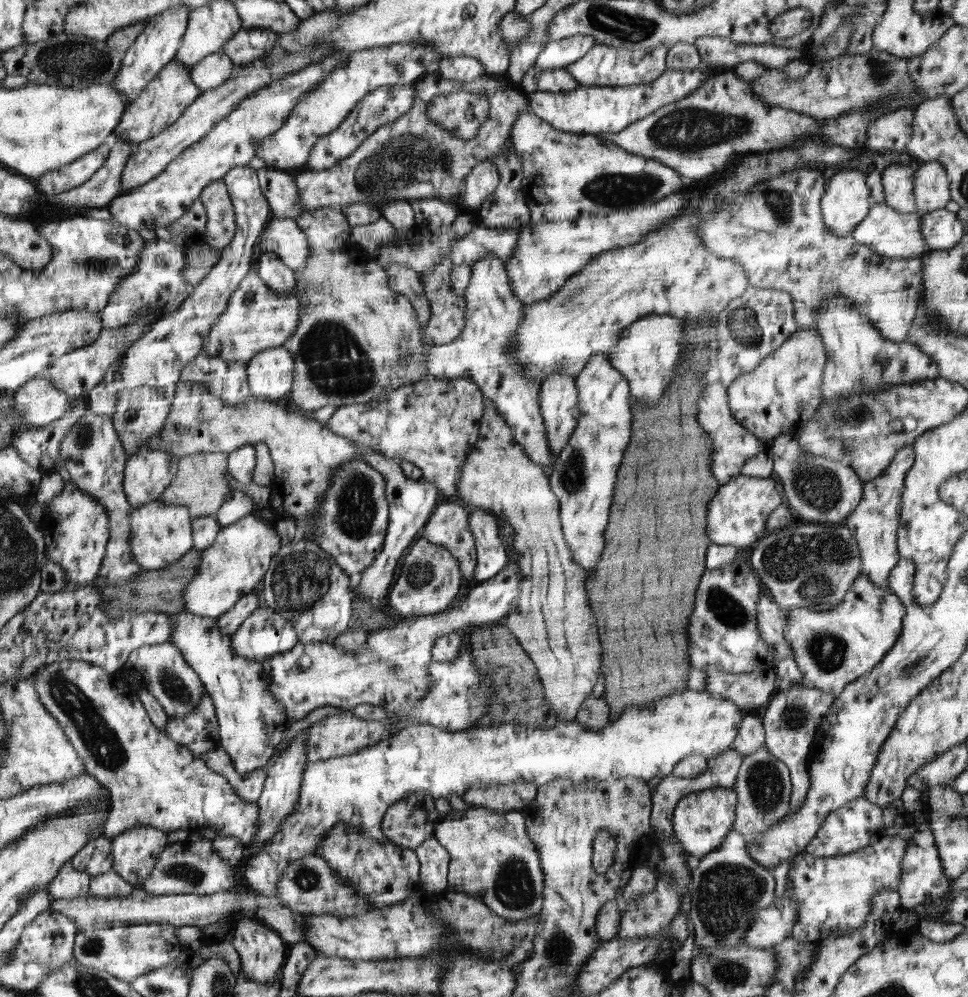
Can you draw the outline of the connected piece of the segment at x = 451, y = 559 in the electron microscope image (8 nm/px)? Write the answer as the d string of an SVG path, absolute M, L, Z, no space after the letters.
M422 536L409 546L401 558L398 578L390 589L390 609L402 618L421 617L442 612L456 598L463 583L463 570L459 560L446 545L431 543Z

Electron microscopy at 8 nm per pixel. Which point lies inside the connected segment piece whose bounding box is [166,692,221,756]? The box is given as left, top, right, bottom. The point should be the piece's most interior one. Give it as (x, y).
(198, 730)

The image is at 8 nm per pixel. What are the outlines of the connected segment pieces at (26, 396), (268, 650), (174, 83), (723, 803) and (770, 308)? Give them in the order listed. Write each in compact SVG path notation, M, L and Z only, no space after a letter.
M45 374L24 384L13 397L22 424L36 428L50 426L54 420L62 419L70 399L62 390L58 390Z
M266 606L258 607L231 639L233 654L253 661L292 651L300 643L291 620Z
M173 59L148 84L144 91L125 108L114 133L116 137L128 139L131 143L152 139L176 123L193 102L200 98L202 90L191 77L190 66Z
M709 788L708 790L690 793L682 797L673 810L673 828L676 838L678 838L686 853L703 861L707 855L714 853L724 843L726 837L729 836L730 831L732 831L732 822L735 822L737 816L736 810L737 792L732 792L732 790L726 790L726 788Z
M748 285L744 294L735 298L724 310L718 313L718 356L715 357L717 368L717 381L727 389L734 380L742 374L748 374L755 371L761 364L774 354L782 343L794 334L799 328L796 321L796 306L793 304L793 297L789 292L773 288L758 288Z

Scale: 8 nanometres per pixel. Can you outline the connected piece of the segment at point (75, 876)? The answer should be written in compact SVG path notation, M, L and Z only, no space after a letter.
M66 862L46 889L52 899L72 900L88 897L90 882L92 882L90 875L75 870L71 862Z

